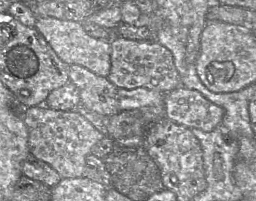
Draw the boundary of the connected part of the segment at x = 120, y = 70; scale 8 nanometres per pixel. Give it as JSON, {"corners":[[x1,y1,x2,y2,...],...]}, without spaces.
{"corners":[[113,37,111,70,108,79,119,89,146,88,166,94,180,86,172,53,156,41,136,41]]}

